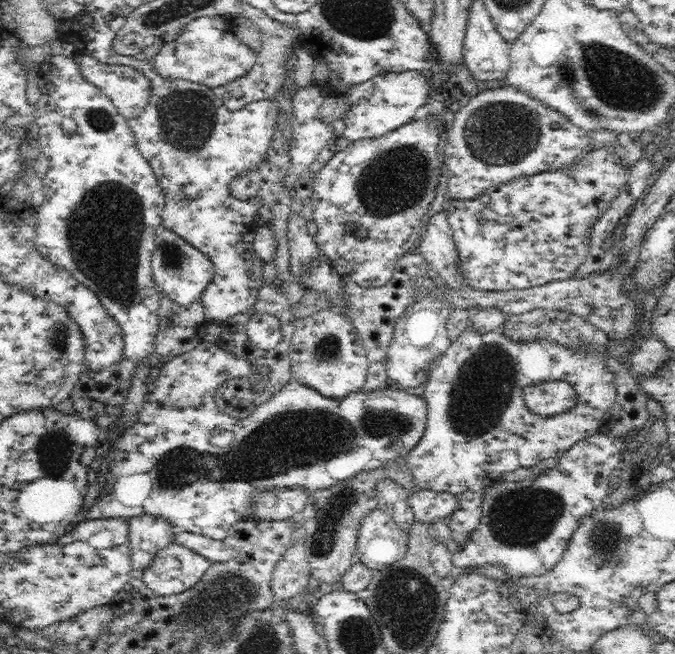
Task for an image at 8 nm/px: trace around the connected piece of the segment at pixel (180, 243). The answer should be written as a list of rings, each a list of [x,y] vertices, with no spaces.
[[[164,224],[156,230],[151,269],[157,288],[164,295],[169,296],[170,300],[182,306],[190,306],[192,302],[201,300],[204,290],[214,276],[212,260],[202,251],[194,248],[187,240],[164,227]]]

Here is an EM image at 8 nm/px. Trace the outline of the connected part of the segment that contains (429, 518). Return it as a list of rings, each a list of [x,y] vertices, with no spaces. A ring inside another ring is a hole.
[[[416,489],[409,494],[408,503],[416,521],[435,523],[451,516],[458,506],[458,499],[450,492]]]

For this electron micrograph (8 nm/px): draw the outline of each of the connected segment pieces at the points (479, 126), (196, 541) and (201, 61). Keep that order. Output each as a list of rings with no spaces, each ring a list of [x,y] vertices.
[[[509,85],[482,90],[455,114],[452,128],[445,131],[446,148],[441,153],[444,167],[442,196],[472,198],[490,184],[508,182],[514,176],[554,172],[580,163],[592,152],[592,134],[584,131],[560,112],[536,102],[528,93]]]
[[[174,532],[172,543],[190,548],[190,550],[204,556],[211,563],[224,562],[235,556],[234,549],[228,547],[224,540],[214,540],[213,538],[191,532]]]
[[[210,15],[191,20],[176,40],[163,43],[152,58],[152,67],[164,78],[184,79],[205,84],[210,89],[236,80],[254,66],[257,54],[236,36],[236,28],[221,15]]]

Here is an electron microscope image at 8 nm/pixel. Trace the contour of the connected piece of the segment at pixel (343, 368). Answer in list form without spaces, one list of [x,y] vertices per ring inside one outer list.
[[[310,303],[295,313],[294,325],[289,354],[291,378],[307,384],[322,396],[336,400],[361,390],[369,370],[367,350],[356,327],[343,312],[323,303]]]

